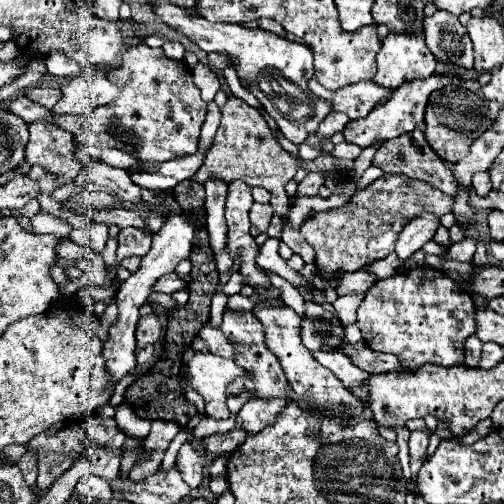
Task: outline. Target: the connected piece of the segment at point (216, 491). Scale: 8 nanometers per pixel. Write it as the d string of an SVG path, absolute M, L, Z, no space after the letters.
M220 474L218 478L212 478L210 480L210 490L216 498L220 498L226 490L228 490L228 482L226 482L226 474Z

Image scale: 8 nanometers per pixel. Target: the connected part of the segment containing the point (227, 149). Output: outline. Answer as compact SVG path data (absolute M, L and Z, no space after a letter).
M230 96L226 106L222 108L222 122L214 136L214 144L206 152L206 158L204 158L204 164L200 166L200 170L194 174L194 182L200 182L204 186L208 182L208 178L224 180L224 182L242 178L244 182L248 182L248 186L266 188L272 194L274 212L280 216L286 216L290 198L288 198L284 186L296 176L296 172L300 168L306 172L348 174L354 170L354 160L340 160L340 158L332 158L332 156L318 156L316 160L294 158L278 144L278 140L270 132L268 122L262 118L262 114L256 108L248 106L244 100L240 100L236 96Z

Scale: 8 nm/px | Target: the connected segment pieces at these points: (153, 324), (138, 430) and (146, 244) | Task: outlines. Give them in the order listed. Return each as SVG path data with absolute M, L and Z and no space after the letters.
M148 314L142 316L138 320L138 328L136 328L136 342L138 348L146 348L148 344L155 344L162 335L162 326L156 318L156 314Z
M128 404L116 408L116 422L118 422L118 430L124 432L128 438L144 440L148 436L150 422L144 422L142 418L138 418Z
M122 228L118 234L118 260L126 256L144 256L150 250L152 244L152 232L144 228Z

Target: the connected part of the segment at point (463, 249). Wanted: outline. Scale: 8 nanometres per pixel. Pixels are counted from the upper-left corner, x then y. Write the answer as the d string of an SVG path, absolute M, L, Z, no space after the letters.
M464 238L460 242L454 242L452 248L446 254L446 260L456 260L456 262L470 262L476 250L476 242L472 238Z

